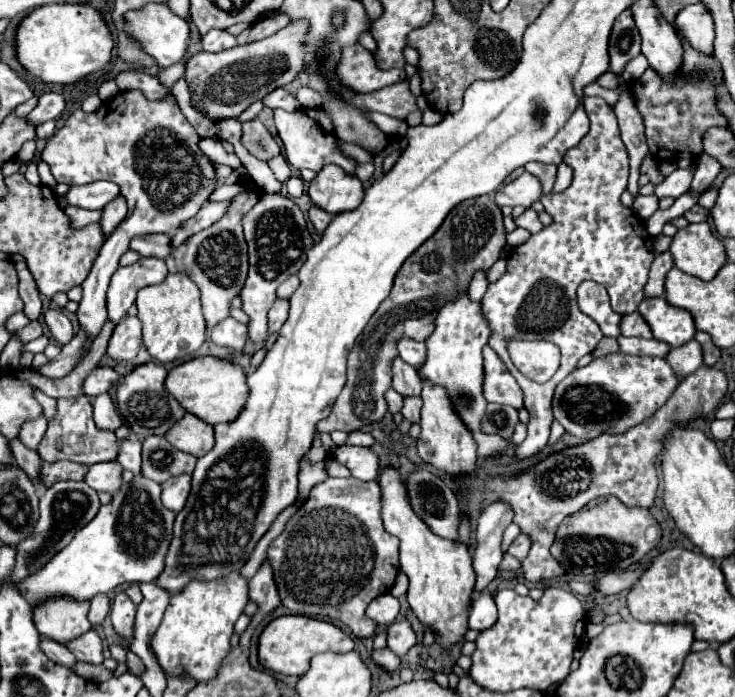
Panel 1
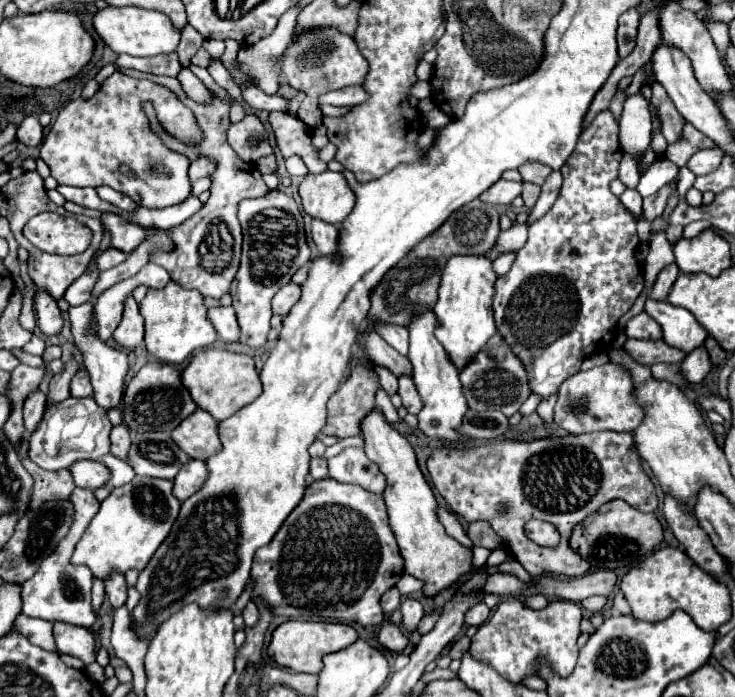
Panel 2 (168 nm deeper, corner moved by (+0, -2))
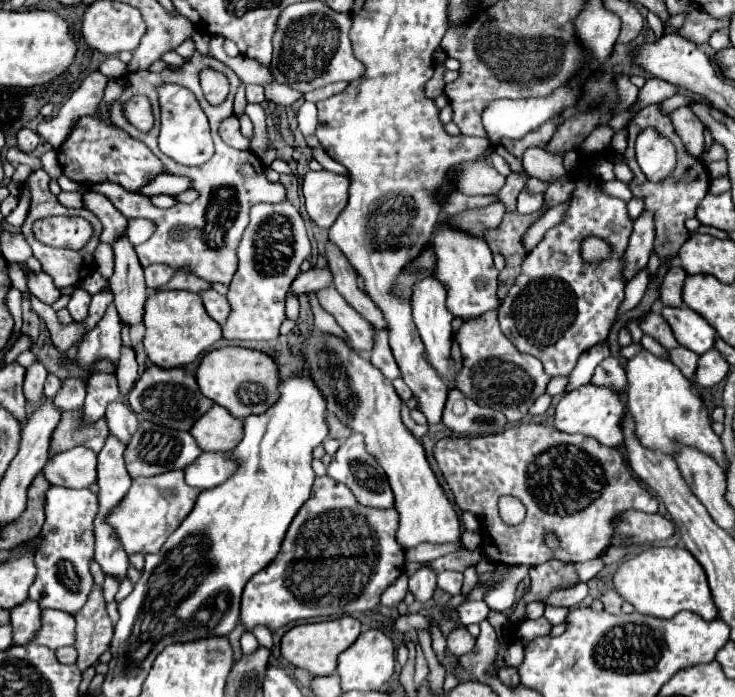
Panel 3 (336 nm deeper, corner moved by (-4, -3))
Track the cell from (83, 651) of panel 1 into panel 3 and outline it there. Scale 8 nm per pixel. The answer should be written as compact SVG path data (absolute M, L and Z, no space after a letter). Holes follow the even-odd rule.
M42 610L42 626L36 632L36 640L32 644L40 644L52 650L74 644L74 618L68 612L60 610Z

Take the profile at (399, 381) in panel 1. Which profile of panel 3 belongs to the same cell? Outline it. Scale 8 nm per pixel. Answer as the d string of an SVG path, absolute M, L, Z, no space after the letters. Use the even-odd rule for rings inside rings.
M324 288L318 292L318 300L320 306L330 312L338 326L348 334L350 344L360 350L360 352L370 352L372 344L374 344L374 326L368 324L368 320L364 320L338 292L336 288Z

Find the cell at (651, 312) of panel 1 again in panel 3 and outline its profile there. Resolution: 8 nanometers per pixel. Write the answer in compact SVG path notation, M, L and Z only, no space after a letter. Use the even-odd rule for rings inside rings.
M664 306L662 316L666 318L676 340L684 348L688 348L696 354L704 354L710 348L714 348L716 330L710 324L706 324L706 320L700 318L700 314L696 314L688 306L682 306L682 308Z

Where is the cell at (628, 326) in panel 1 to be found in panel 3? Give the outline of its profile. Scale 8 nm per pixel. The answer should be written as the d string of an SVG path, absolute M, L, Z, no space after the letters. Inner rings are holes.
M648 314L642 324L640 324L642 332L644 334L650 334L652 338L656 338L666 350L672 350L672 348L678 348L680 344L674 340L674 334L670 330L670 326L666 324L666 320L660 316L660 314Z

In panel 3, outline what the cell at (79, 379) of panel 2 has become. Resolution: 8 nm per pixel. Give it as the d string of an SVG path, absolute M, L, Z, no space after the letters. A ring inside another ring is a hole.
M68 378L64 380L60 392L54 396L54 404L60 412L72 412L76 408L82 408L84 398L86 398L86 384L80 378Z

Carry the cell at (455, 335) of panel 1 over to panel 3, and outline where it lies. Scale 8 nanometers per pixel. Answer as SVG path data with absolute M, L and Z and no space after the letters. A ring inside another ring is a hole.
M440 222L434 228L434 240L432 240L434 252L436 252L436 276L440 282L448 288L448 310L462 318L476 318L488 310L496 310L500 306L496 298L498 290L498 270L492 262L492 252L482 236L472 236L464 230L452 228L446 222Z

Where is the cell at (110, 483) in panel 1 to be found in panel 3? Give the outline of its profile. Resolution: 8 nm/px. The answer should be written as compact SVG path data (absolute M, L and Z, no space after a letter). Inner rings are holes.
M84 446L60 452L46 462L42 474L52 486L88 488L96 482L96 452Z

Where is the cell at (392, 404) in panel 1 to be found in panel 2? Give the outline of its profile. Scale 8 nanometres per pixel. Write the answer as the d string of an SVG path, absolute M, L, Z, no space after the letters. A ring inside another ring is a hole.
M376 365L376 373L378 373L378 377L380 377L382 389L388 393L388 397L392 397L392 395L398 391L398 379L396 379L388 369L378 367L378 365Z

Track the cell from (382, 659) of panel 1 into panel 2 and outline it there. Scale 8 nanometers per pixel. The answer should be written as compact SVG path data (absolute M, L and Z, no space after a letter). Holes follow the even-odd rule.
M388 621L382 623L382 629L378 633L378 641L380 641L380 645L384 645L392 653L402 653L408 645L408 639L402 635L400 627L392 625Z

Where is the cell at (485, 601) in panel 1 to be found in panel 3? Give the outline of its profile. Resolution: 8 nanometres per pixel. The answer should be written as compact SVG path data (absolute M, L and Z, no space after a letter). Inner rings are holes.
M466 600L456 608L456 614L464 626L480 624L488 616L488 604L484 600Z

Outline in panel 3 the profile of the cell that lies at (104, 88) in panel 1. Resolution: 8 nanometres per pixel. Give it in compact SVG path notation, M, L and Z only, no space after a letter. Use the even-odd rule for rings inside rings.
M112 56L112 58L106 58L100 64L100 70L104 70L104 74L110 76L110 78L118 78L118 76L124 76L126 74L128 64L124 64L118 56Z

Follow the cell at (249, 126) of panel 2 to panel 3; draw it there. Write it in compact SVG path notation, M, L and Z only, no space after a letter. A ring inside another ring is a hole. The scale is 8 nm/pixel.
M230 116L228 120L222 120L222 124L220 124L220 136L222 136L222 140L228 146L238 148L238 150L248 150L248 146L250 146L248 138L244 138L240 134L240 126L238 126L238 118L236 116Z

